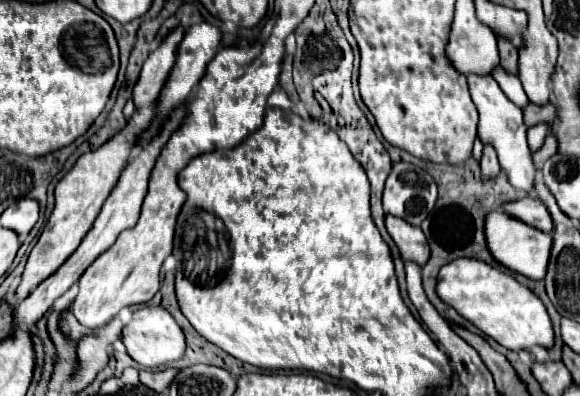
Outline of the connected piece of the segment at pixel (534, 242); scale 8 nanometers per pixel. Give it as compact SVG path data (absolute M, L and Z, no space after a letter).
M489 212L485 222L485 238L487 238L487 250L499 262L501 266L523 274L531 280L541 280L547 270L549 260L549 248L551 248L551 236L503 214L503 212Z

